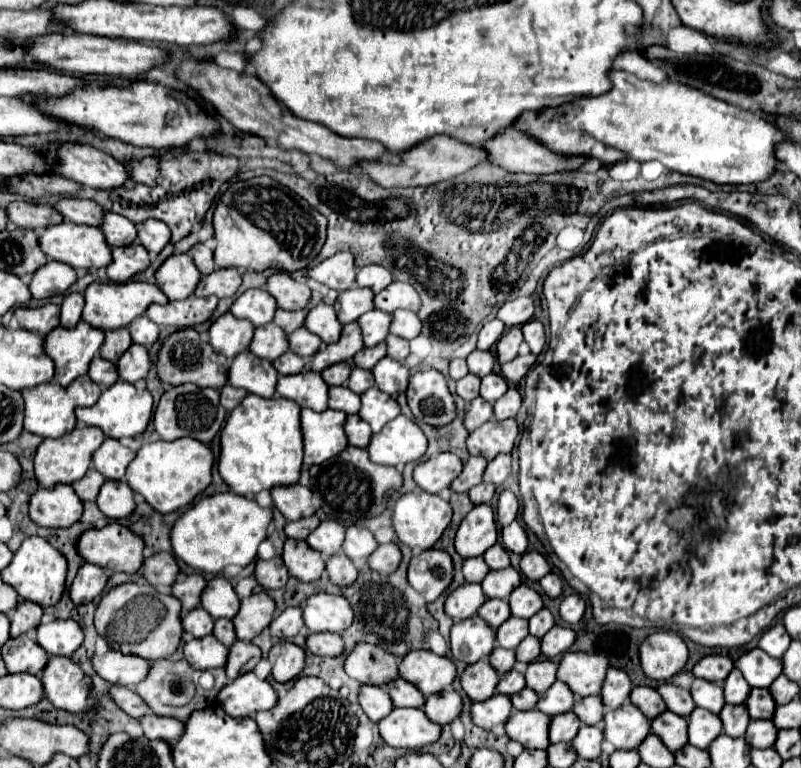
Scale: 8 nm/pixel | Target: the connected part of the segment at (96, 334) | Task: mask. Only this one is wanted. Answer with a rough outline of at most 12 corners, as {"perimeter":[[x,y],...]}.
{"perimeter":[[80,320],[54,328],[44,354],[52,382],[68,386],[88,372],[104,332]]}

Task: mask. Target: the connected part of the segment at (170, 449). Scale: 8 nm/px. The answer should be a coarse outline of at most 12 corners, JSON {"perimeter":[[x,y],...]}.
{"perimeter":[[190,436],[144,444],[126,482],[156,512],[212,482],[212,450]]}

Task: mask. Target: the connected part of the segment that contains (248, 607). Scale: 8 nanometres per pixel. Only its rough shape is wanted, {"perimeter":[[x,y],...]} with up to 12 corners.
{"perimeter":[[266,592],[242,598],[232,618],[236,638],[252,640],[272,622]]}

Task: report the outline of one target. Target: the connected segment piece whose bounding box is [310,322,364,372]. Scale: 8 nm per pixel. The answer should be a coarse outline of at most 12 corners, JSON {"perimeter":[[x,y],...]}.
{"perimeter":[[358,324],[342,326],[340,340],[312,356],[310,370],[350,360],[362,350]]}

